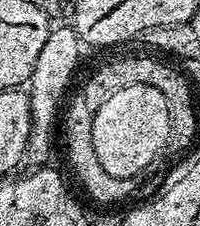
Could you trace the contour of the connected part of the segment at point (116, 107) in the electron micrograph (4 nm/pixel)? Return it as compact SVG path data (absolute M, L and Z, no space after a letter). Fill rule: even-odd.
M128 86L124 90L116 90L98 108L94 109L92 122L92 146L96 146L96 158L100 158L100 166L112 174L112 178L128 180L141 177L141 172L153 162L166 147L166 139L170 133L168 118L168 102L160 90L152 86Z

